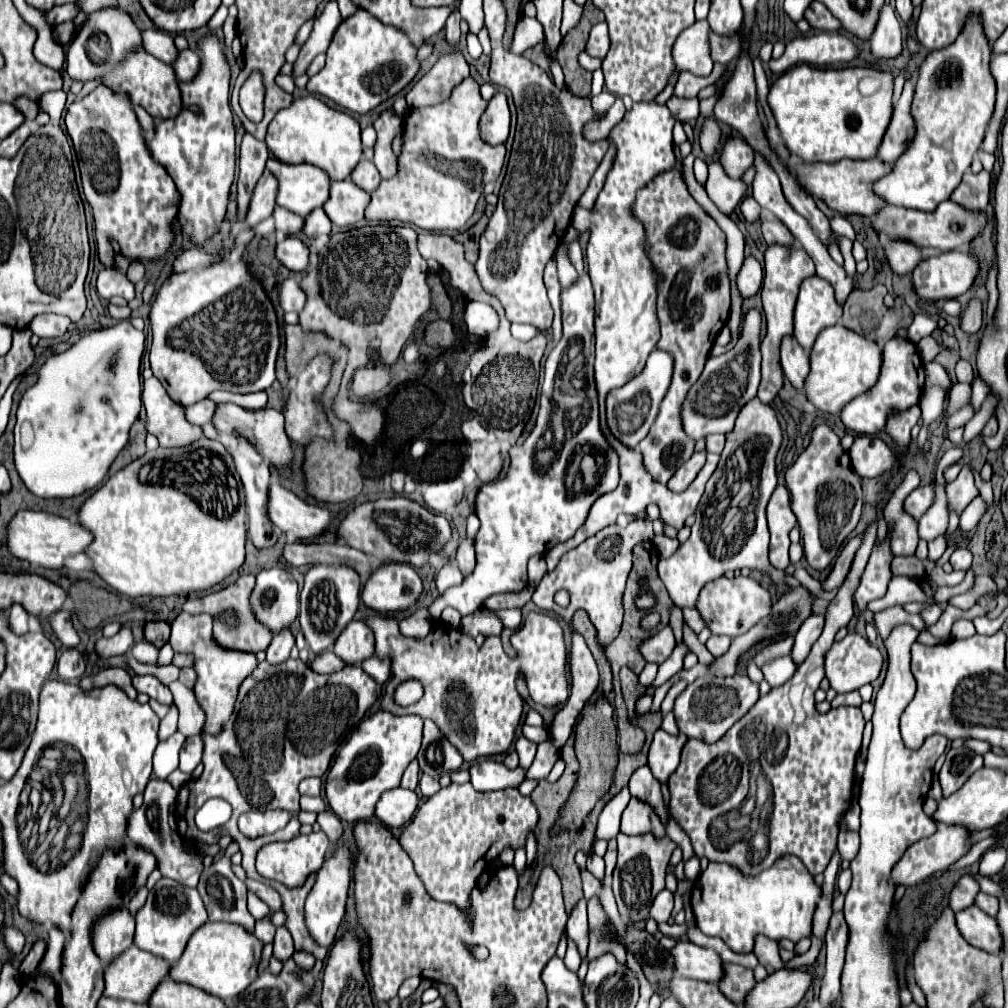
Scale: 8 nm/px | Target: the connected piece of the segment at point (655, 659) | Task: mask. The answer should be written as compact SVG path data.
M671 626L657 630L639 644L641 656L653 664L663 664L671 656L673 648L675 648L675 636L671 636Z

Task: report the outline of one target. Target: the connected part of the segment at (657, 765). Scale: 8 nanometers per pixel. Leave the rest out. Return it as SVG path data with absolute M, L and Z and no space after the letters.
M659 728L654 734L653 744L649 748L649 768L659 782L667 782L669 776L677 770L679 754L683 744L687 742L685 734L667 734Z

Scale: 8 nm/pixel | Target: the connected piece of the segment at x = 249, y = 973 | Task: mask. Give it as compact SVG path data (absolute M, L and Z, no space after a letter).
M205 922L193 936L183 956L171 966L169 978L175 982L191 984L203 992L209 992L221 1000L229 1000L243 992L259 974L257 964L261 958L263 944L241 926L229 922Z

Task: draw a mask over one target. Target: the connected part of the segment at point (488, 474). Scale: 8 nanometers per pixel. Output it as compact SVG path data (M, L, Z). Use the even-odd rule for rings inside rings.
M469 442L467 462L477 472L481 482L491 482L499 476L503 460L499 454L499 444L495 442Z

